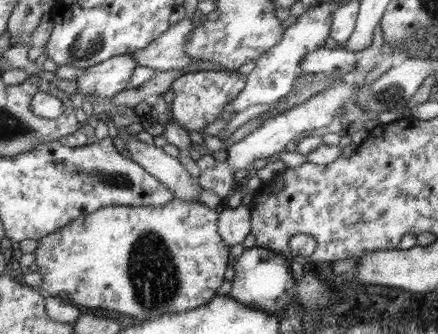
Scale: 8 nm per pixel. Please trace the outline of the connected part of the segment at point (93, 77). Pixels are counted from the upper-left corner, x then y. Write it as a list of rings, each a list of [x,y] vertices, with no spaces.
[[[132,54],[119,55],[87,68],[82,77],[74,81],[83,97],[94,93],[111,98],[130,87],[130,80],[136,66],[135,57]]]

